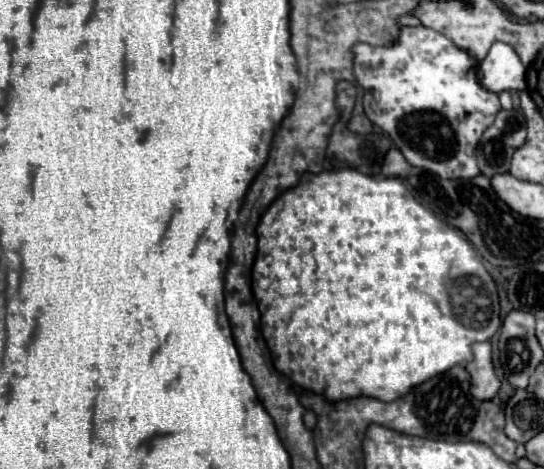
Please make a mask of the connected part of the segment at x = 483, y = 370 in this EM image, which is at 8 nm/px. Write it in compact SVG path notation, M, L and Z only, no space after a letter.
M491 342L475 344L473 354L475 358L465 366L471 374L471 394L477 400L491 400L501 388L501 380L497 378L491 360Z

